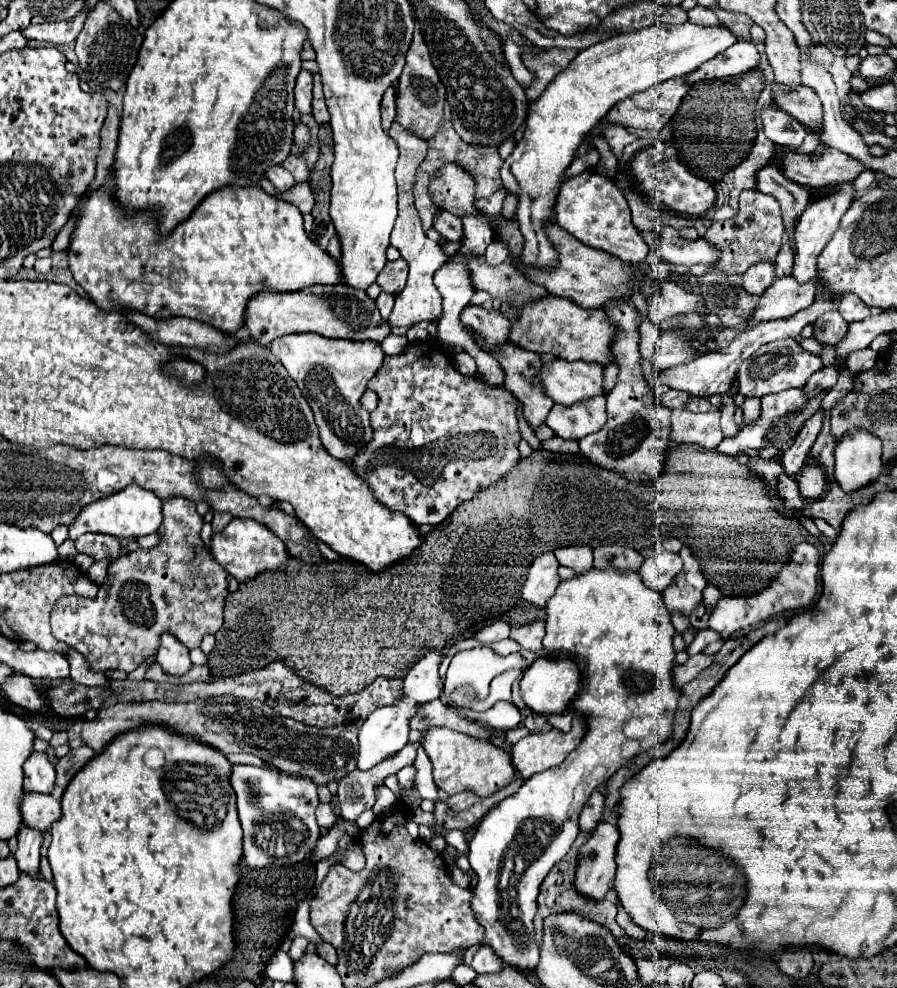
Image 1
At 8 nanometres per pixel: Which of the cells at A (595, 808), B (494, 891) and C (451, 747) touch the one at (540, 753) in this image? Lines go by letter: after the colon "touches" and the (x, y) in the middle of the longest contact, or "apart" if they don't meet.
A: apart
B: touches (569, 752)
C: touches (512, 761)

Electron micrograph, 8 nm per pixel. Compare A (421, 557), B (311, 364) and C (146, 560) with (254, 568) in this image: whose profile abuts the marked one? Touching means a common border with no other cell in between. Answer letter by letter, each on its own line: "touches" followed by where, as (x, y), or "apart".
A: touches (267, 570)
B: apart
C: touches (219, 563)

